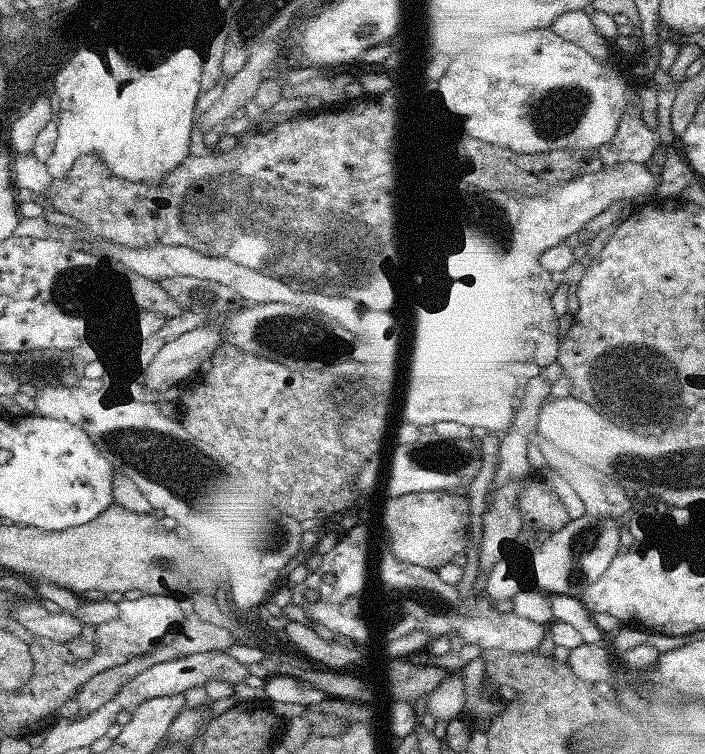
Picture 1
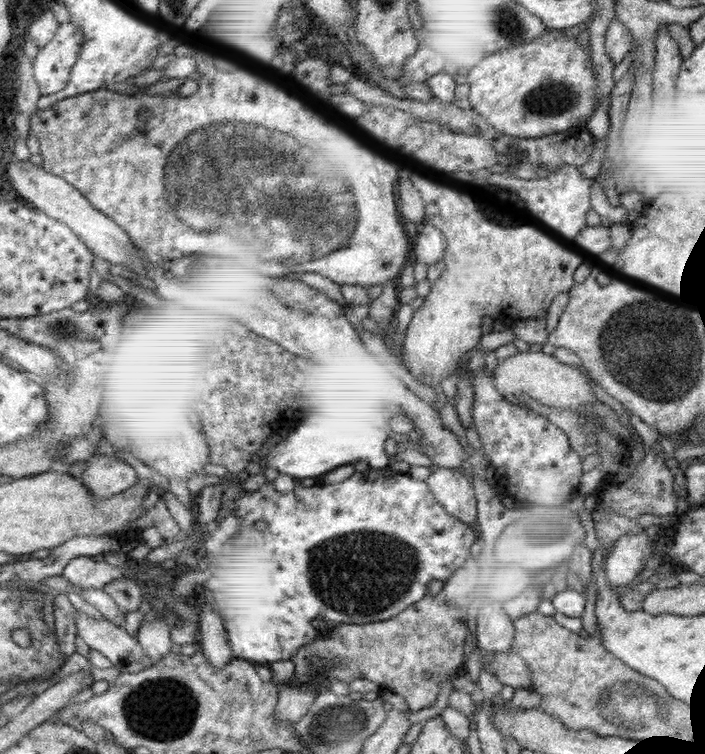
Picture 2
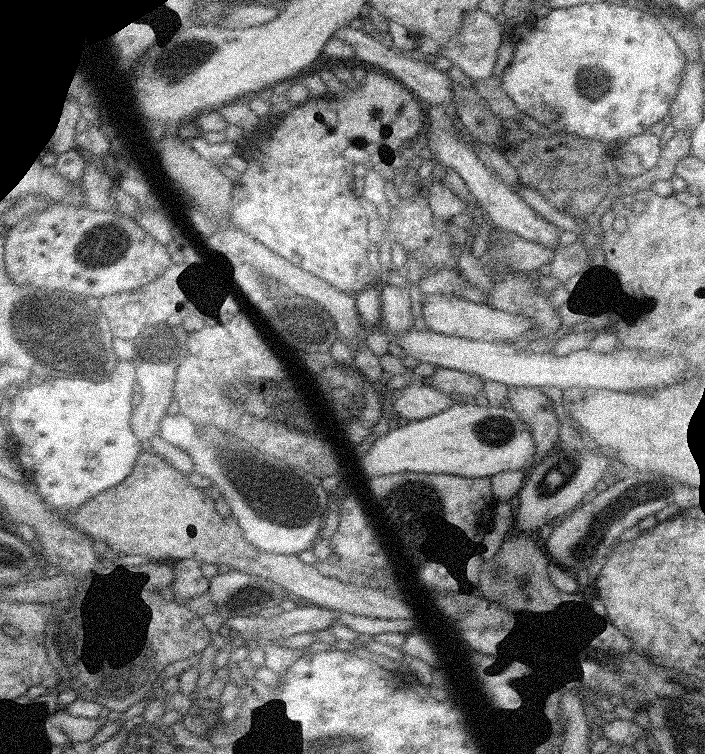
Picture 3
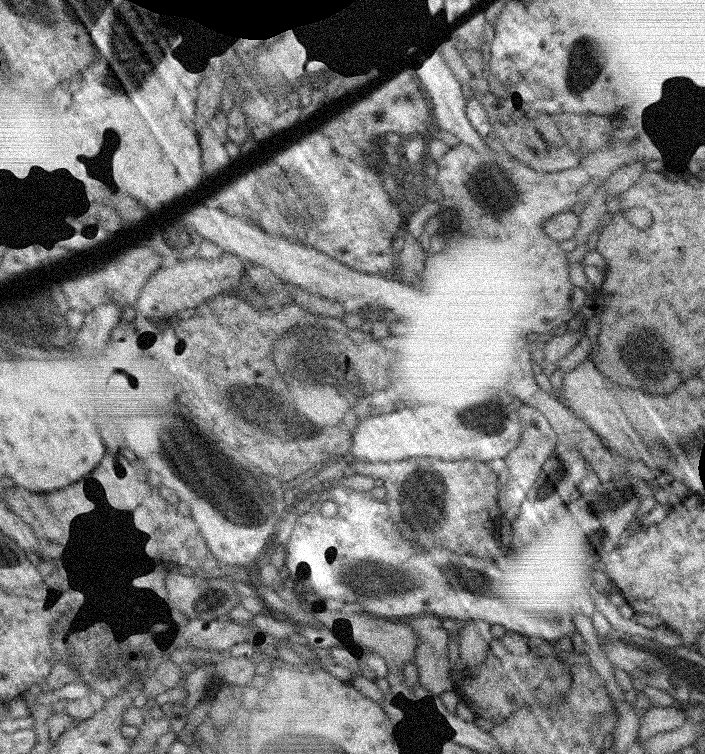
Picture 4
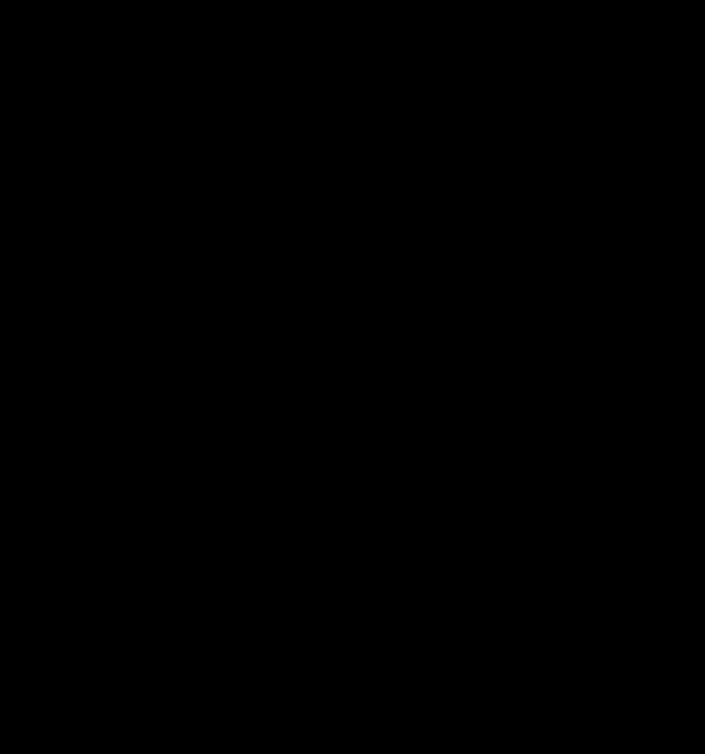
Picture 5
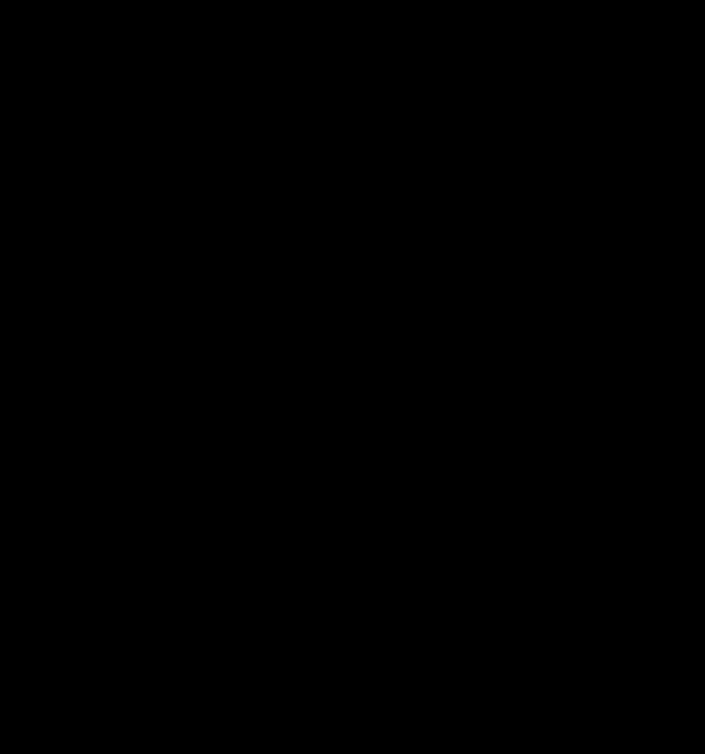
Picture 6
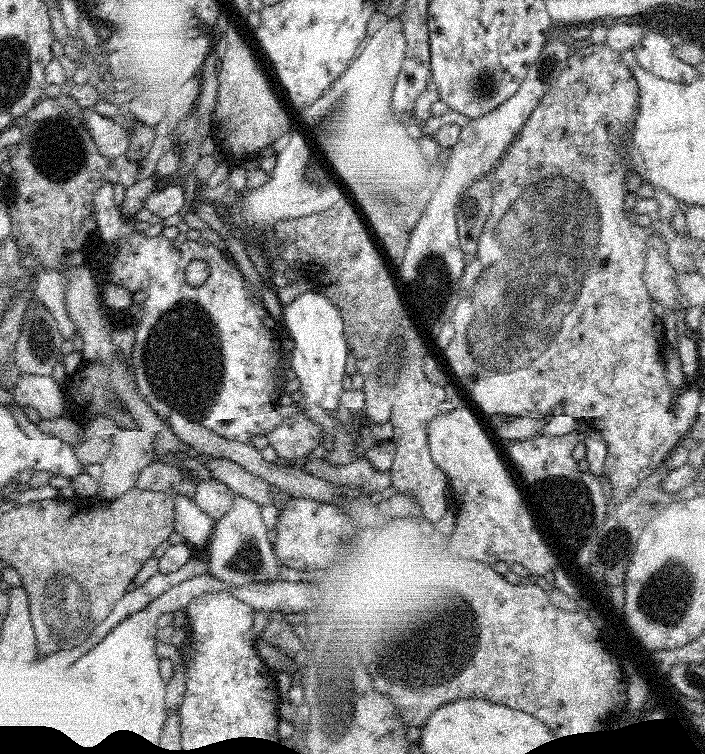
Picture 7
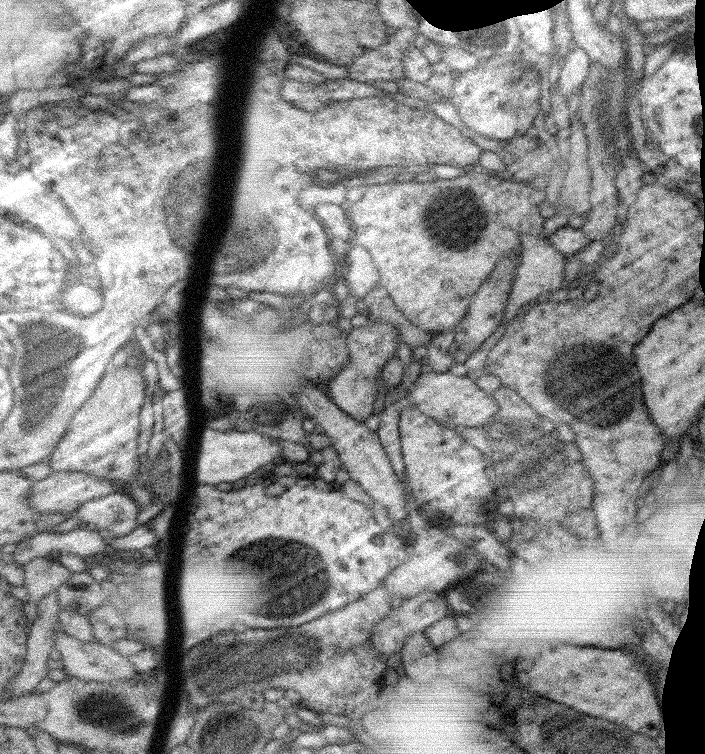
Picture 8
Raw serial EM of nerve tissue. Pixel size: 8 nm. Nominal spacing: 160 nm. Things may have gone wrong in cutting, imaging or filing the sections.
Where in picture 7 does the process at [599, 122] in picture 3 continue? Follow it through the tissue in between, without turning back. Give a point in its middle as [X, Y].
[684, 578]

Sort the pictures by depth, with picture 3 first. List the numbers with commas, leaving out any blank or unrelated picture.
3, 4, 1, 7, 2, 8

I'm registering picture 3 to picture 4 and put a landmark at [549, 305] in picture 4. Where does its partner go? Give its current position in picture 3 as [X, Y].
[535, 327]

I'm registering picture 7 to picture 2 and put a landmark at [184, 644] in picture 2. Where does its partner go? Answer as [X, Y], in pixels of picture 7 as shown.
[124, 169]

